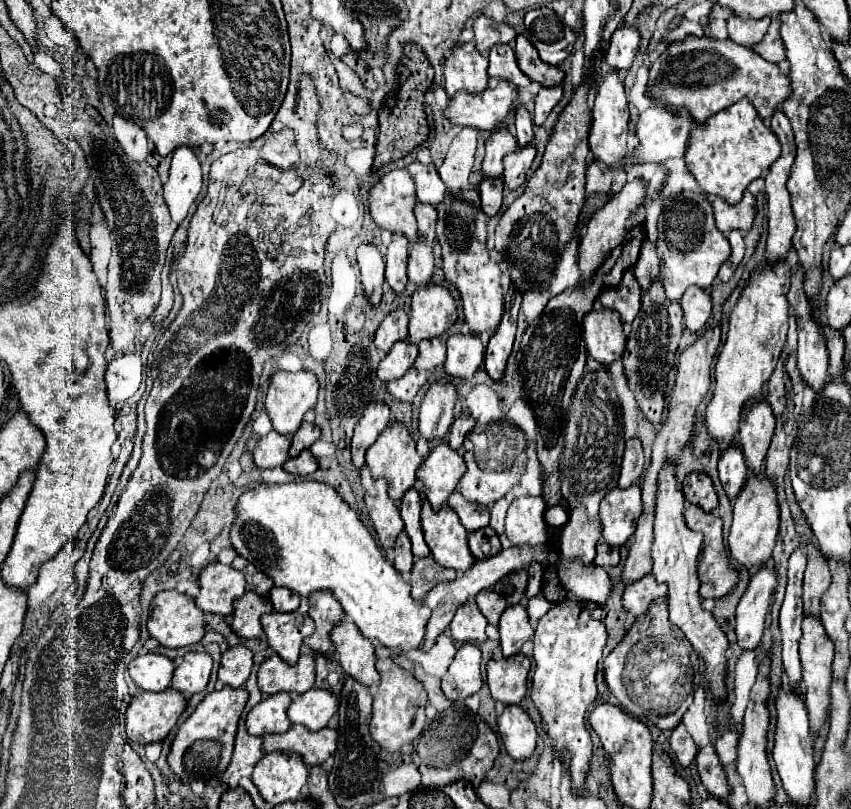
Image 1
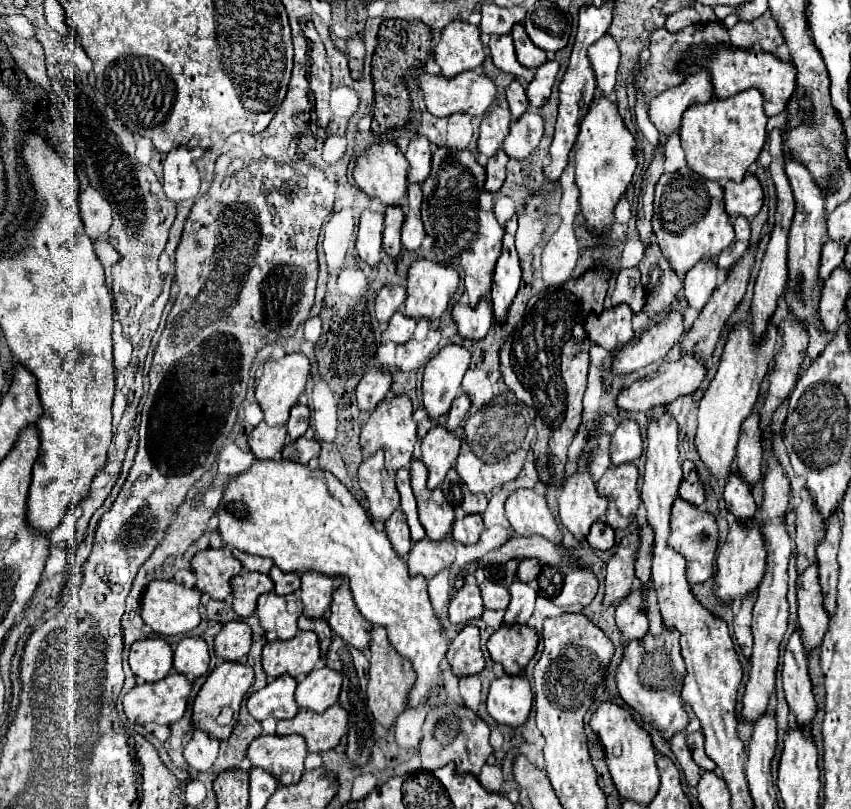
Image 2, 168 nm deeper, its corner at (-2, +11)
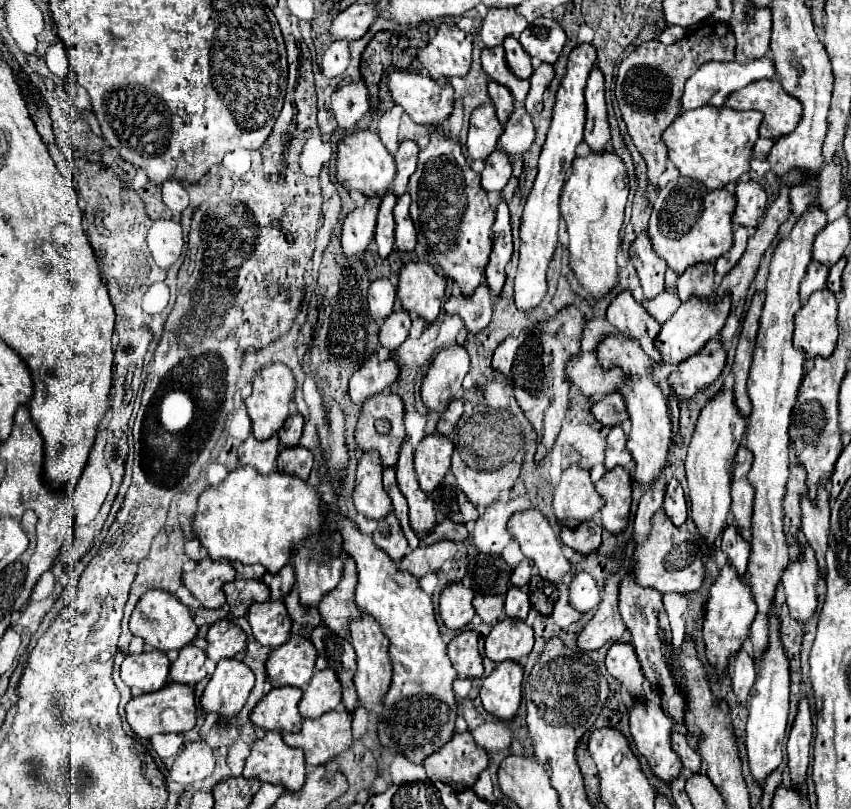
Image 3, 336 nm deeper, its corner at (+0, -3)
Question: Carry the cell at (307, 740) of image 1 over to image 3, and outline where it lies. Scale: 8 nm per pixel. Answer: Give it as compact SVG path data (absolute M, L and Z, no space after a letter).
M344 708L326 712L320 718L306 718L300 732L284 734L284 742L304 750L306 764L326 764L352 746L350 720L352 716Z

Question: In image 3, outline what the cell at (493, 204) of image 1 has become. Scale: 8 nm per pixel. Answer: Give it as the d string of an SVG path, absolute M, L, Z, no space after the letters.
M494 150L484 160L484 164L486 166L482 170L482 188L486 192L500 192L512 176L512 166L508 160L508 154L502 154L502 150Z

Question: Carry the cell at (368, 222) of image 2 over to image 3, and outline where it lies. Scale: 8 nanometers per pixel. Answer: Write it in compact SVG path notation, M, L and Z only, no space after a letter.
M368 198L362 208L354 208L342 222L342 248L344 254L360 254L374 238L376 214L380 198Z

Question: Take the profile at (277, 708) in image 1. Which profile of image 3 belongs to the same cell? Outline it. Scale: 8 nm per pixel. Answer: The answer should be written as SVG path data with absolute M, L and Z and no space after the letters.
M284 686L272 688L254 708L250 720L254 726L266 732L298 732L302 726L302 716L298 712L298 702L302 698L300 688Z

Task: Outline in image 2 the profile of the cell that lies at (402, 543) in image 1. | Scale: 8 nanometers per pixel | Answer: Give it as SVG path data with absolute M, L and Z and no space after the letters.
M396 510L388 520L386 520L386 534L392 542L392 548L396 550L398 556L406 556L412 548L412 540L410 540L410 528L408 522L404 518L402 510Z

